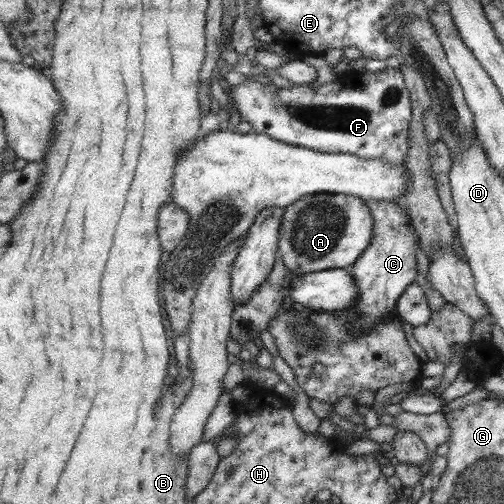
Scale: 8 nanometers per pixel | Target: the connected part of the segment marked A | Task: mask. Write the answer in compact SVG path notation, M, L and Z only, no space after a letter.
M315 193L285 208L277 256L293 278L320 270L349 268L371 244L372 230L372 214L363 199L346 194Z

